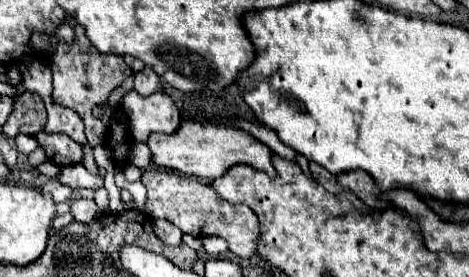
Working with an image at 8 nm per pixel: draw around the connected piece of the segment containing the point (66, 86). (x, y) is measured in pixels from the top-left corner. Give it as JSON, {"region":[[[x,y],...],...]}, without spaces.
{"region":[[[66,16],[64,22],[74,28],[74,42],[72,44],[58,42],[56,50],[54,50],[52,58],[50,58],[50,68],[52,68],[52,76],[54,76],[52,100],[56,104],[60,104],[60,106],[66,106],[66,108],[74,110],[86,124],[86,136],[90,140],[90,144],[100,146],[100,144],[104,144],[104,136],[106,136],[108,128],[92,114],[92,110],[96,106],[108,104],[110,92],[114,88],[118,88],[132,74],[132,68],[124,62],[122,56],[98,52],[90,44],[84,26],[80,26],[72,16]]]}

